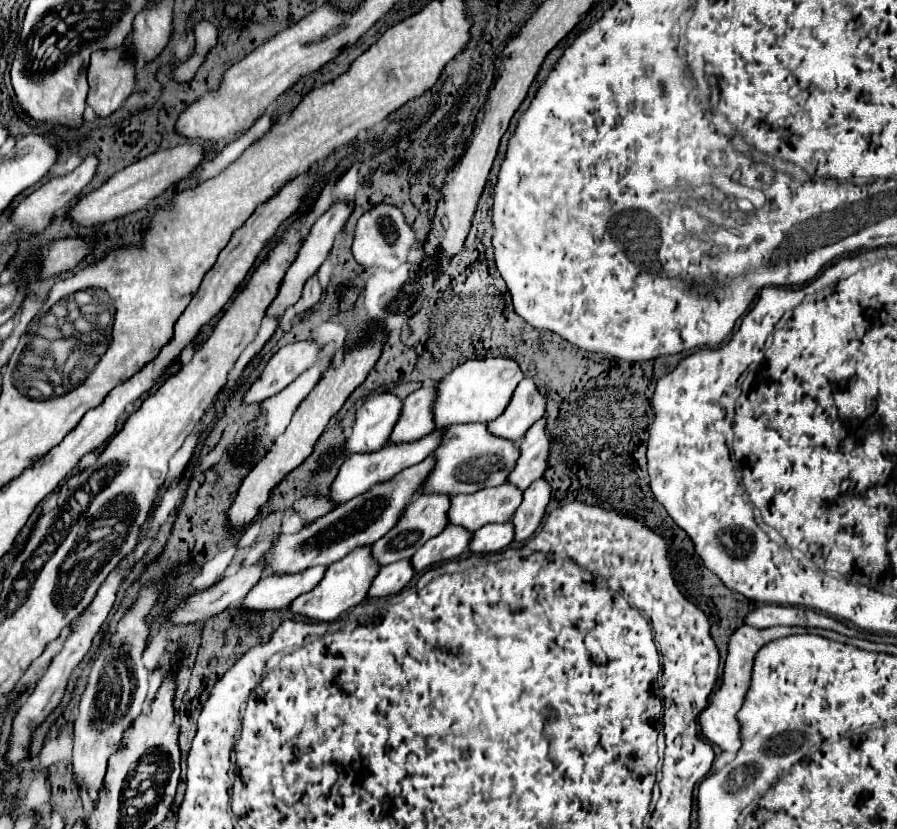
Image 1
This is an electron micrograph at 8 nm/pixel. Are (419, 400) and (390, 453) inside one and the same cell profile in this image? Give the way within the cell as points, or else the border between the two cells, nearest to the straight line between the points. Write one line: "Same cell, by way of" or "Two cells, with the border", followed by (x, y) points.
Two cells, with the border (388, 443), (414, 442), (415, 440), (420, 440), (423, 436), (426, 436), (427, 434), (429, 434), (429, 432), (432, 432), (436, 427)

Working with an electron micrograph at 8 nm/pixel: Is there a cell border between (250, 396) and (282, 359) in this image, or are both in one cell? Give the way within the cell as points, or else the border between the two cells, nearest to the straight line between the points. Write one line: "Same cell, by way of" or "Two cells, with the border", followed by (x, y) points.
Same cell, by way of (269, 378)

